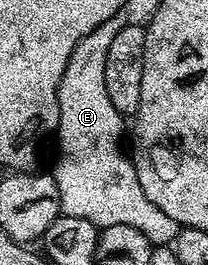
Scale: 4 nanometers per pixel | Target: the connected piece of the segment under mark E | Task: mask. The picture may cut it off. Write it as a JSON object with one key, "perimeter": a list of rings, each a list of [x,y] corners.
{"perimeter":[[[119,16],[105,20],[105,24],[97,24],[97,28],[93,28],[93,32],[89,32],[89,36],[85,36],[76,44],[69,56],[69,64],[65,64],[65,72],[61,76],[61,84],[57,92],[57,104],[59,105],[59,125],[57,127],[57,134],[59,133],[59,151],[55,154],[55,170],[53,169],[53,177],[57,184],[57,192],[59,193],[59,209],[63,214],[77,216],[81,220],[89,220],[92,224],[100,228],[117,224],[125,224],[132,228],[137,228],[138,232],[143,232],[151,241],[153,247],[167,248],[174,243],[177,232],[181,229],[180,224],[177,220],[173,220],[173,216],[165,216],[165,212],[161,212],[161,208],[157,208],[157,204],[153,204],[153,200],[149,200],[149,196],[145,196],[145,192],[141,188],[141,180],[137,180],[135,165],[131,163],[130,157],[125,153],[125,142],[123,146],[124,115],[119,114],[117,108],[113,108],[112,102],[109,101],[109,92],[105,88],[105,59],[108,58],[109,48],[113,45],[113,36],[117,36],[117,32],[121,32],[123,25],[125,25],[124,19]]]}

